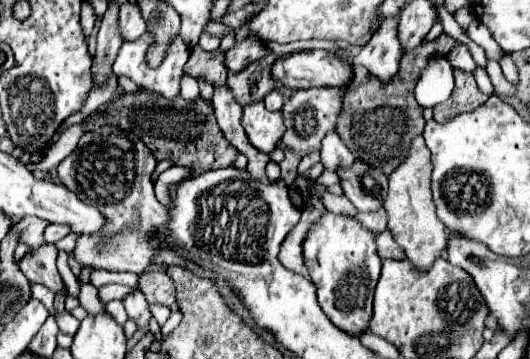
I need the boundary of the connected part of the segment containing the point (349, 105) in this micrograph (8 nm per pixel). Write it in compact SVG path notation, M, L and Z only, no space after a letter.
M441 33L435 41L425 41L423 45L405 53L401 57L401 69L391 83L381 85L377 79L369 77L365 83L355 85L345 93L343 113L337 123L337 133L355 157L363 157L367 165L379 169L385 175L389 175L391 171L397 169L399 163L403 163L403 157L407 157L407 149L413 137L421 135L425 127L423 107L417 105L413 95L415 81L419 79L419 73L427 67L431 57L435 55L449 57L455 45L457 41L453 37Z

